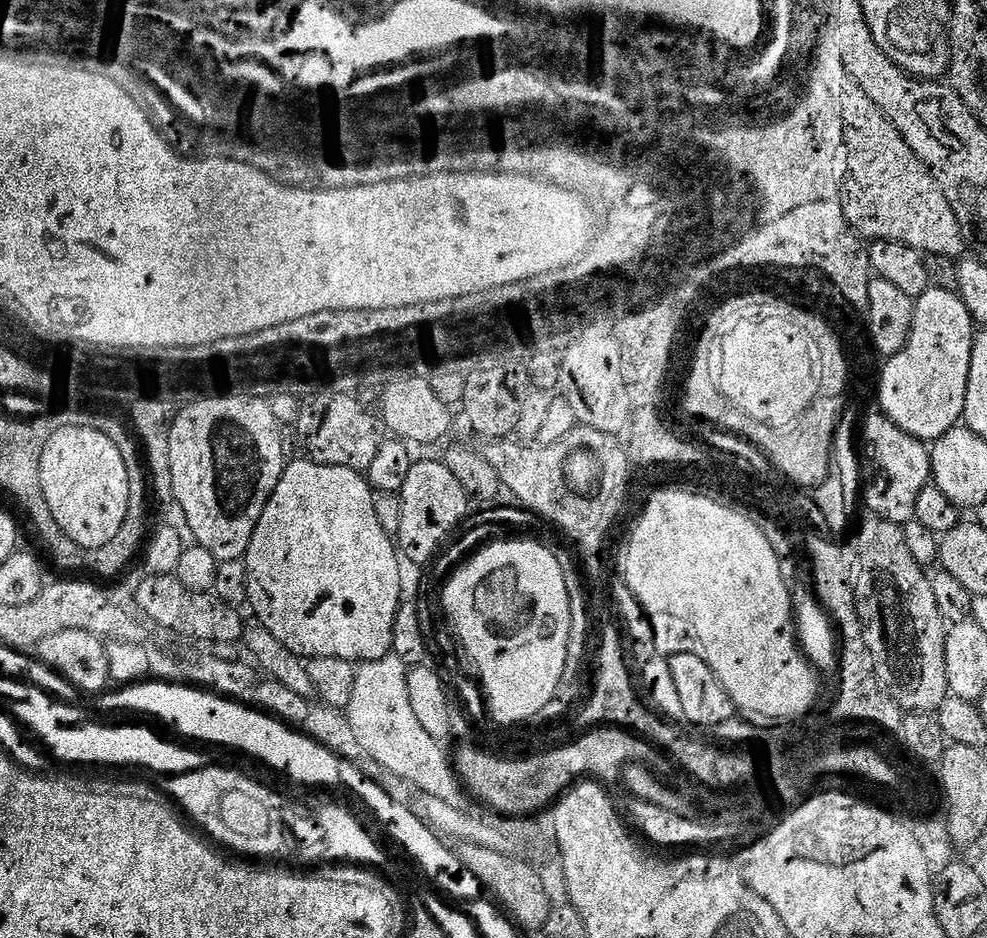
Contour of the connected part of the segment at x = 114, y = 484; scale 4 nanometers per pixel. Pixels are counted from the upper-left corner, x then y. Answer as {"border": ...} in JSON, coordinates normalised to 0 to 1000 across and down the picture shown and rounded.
{"border":[[[76,451],[59,458],[53,464],[43,484],[41,509],[43,527],[47,527],[47,535],[51,539],[51,548],[55,548],[55,557],[63,561],[63,565],[78,579],[79,583],[99,586],[100,583],[116,578],[116,574],[129,555],[132,509],[123,481],[111,467],[107,467],[106,463],[97,457],[78,454]]]}

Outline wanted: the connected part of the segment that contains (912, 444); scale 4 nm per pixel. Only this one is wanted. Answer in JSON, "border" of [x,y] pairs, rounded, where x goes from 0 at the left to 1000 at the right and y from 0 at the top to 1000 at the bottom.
{"border":[[[887,442],[873,452],[873,486],[876,491],[879,489],[877,519],[873,525],[873,533],[874,536],[875,533],[879,536],[879,542],[883,545],[880,547],[884,551],[917,561],[927,555],[930,527],[934,527],[936,519],[944,512],[944,484],[937,470],[918,463],[918,458],[910,455],[902,445]]]}

